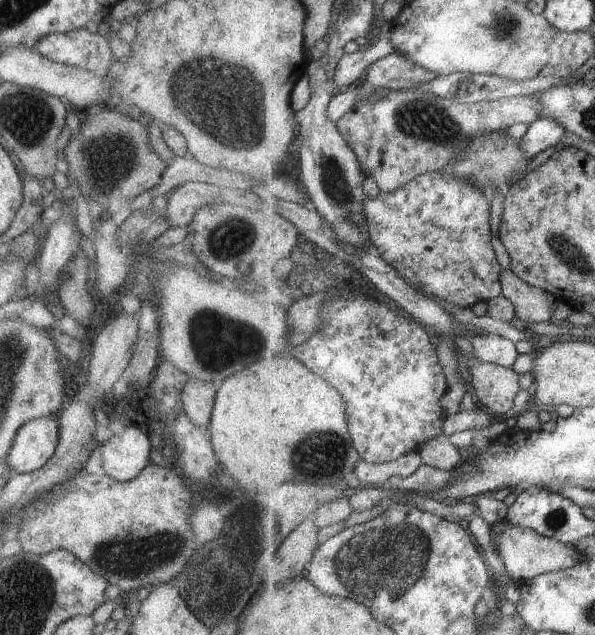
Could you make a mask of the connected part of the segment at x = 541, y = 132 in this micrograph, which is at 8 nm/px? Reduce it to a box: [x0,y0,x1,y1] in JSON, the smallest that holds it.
[520,117,567,160]

